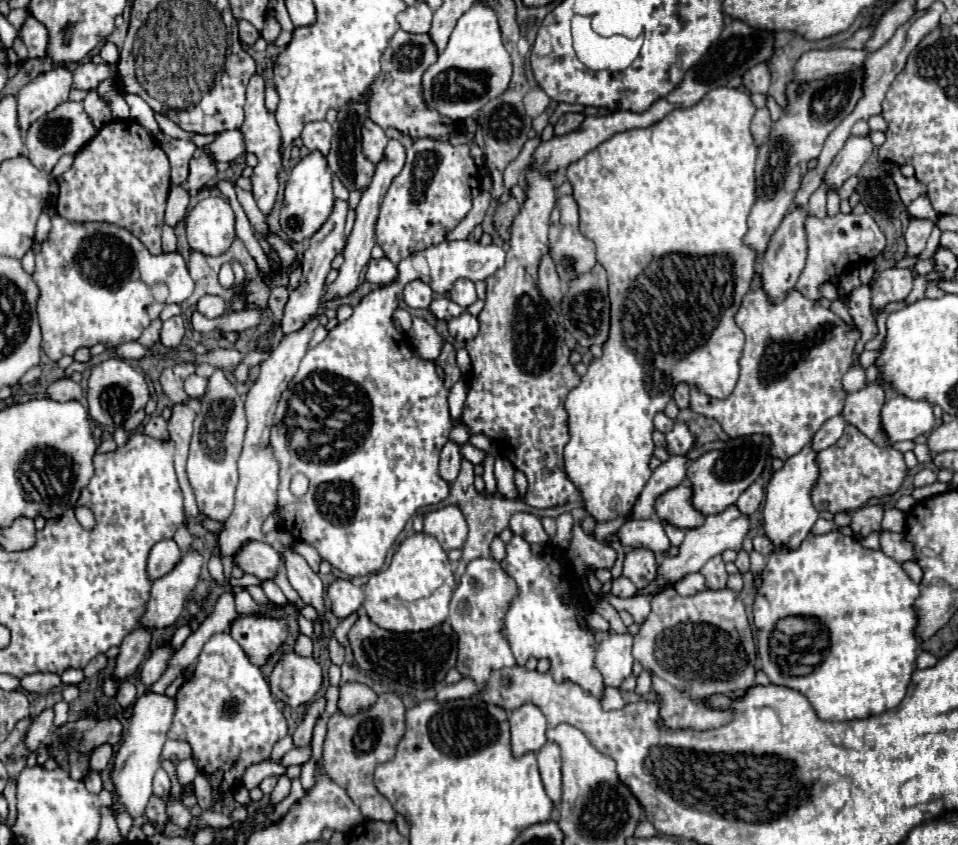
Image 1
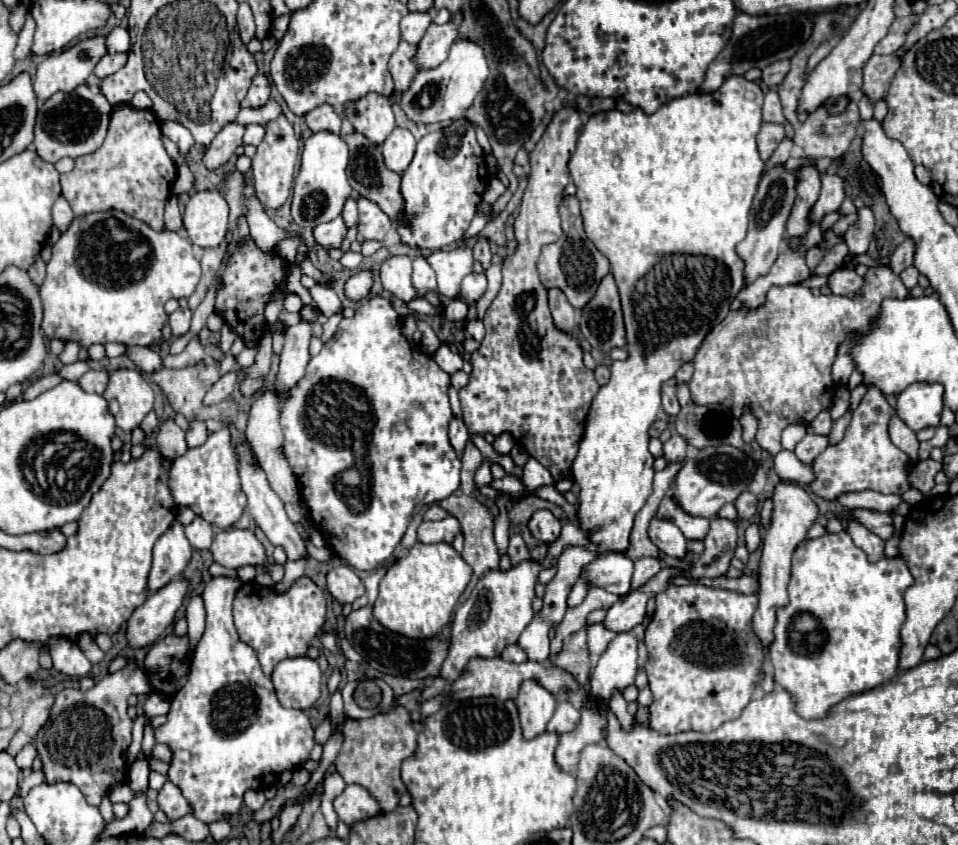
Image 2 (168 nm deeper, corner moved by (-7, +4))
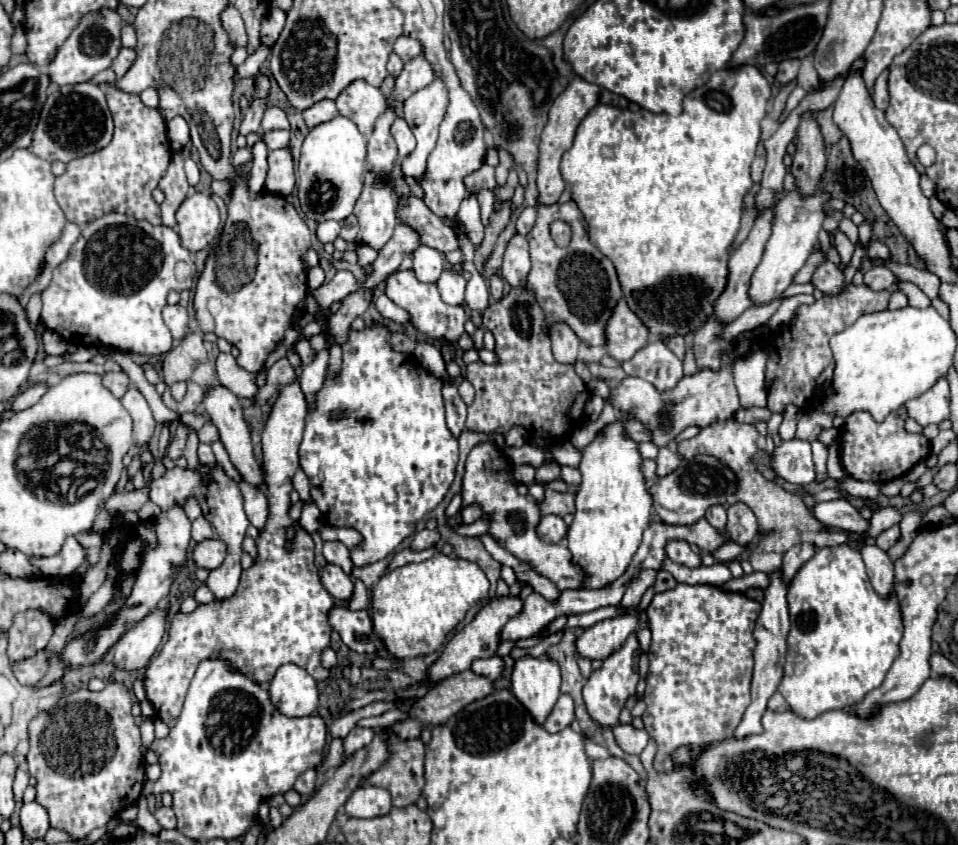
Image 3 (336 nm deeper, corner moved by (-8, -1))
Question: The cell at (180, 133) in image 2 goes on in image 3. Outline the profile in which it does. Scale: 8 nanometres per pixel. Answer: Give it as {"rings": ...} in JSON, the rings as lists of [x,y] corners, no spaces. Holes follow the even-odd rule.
{"rings":[[[174,117],[166,125],[168,129],[168,139],[174,151],[180,151],[184,145],[190,143],[190,133],[188,133],[188,123],[182,117]]]}

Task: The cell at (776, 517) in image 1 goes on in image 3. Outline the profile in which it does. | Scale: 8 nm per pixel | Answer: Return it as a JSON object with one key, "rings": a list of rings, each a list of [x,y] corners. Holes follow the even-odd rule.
{"rings":[[[776,569],[770,573],[770,585],[764,589],[764,601],[762,601],[762,613],[756,621],[754,629],[754,639],[756,639],[756,649],[754,649],[754,677],[752,677],[752,703],[748,705],[742,723],[736,727],[734,737],[746,737],[754,733],[762,733],[760,717],[766,711],[768,697],[778,689],[780,677],[782,677],[782,665],[786,657],[786,635],[790,629],[788,621],[788,603],[786,603],[786,581],[782,579],[782,571]]]}

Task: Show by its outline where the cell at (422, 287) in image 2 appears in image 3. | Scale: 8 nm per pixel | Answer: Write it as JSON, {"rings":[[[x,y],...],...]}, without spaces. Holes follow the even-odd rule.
{"rings":[[[420,245],[414,251],[414,273],[422,283],[436,283],[444,269],[444,257],[426,245]]]}

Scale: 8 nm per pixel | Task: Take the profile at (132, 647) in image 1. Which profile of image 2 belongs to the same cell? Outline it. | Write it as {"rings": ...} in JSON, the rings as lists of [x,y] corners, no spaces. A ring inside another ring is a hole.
{"rings":[[[129,662],[115,674],[107,674],[89,690],[61,690],[55,696],[49,722],[35,738],[37,754],[43,762],[45,782],[75,784],[91,806],[99,806],[101,798],[109,794],[111,788],[127,784],[127,748],[131,744],[133,728],[133,720],[127,716],[127,698],[149,690],[149,678],[135,666],[135,662]]]}

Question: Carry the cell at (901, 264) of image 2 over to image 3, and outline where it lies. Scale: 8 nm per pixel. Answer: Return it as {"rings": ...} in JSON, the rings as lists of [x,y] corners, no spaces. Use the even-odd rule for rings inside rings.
{"rings":[[[884,265],[880,267],[872,267],[864,273],[864,283],[870,285],[874,291],[880,291],[880,289],[890,289],[894,283],[898,281],[898,277]]]}

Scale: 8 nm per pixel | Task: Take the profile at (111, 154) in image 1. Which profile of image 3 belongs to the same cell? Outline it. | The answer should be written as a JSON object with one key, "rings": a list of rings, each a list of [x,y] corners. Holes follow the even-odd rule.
{"rings":[[[104,85],[104,93],[114,119],[114,137],[108,147],[72,159],[64,175],[56,177],[54,193],[58,205],[66,219],[76,225],[90,223],[112,211],[160,225],[160,205],[154,201],[152,191],[158,187],[172,161],[164,117],[158,109],[142,105],[138,95],[120,93],[120,89],[112,89],[112,85]]]}

